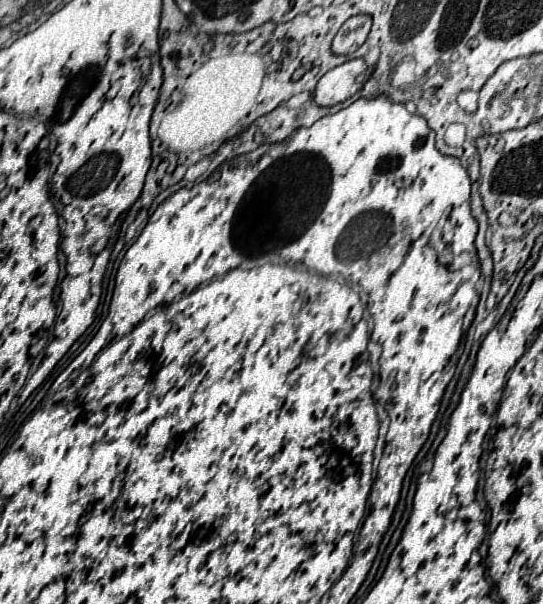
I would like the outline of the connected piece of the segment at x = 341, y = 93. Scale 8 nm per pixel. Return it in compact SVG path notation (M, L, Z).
M350 59L330 69L316 85L314 101L322 107L330 107L352 97L370 77L370 65L364 59Z

